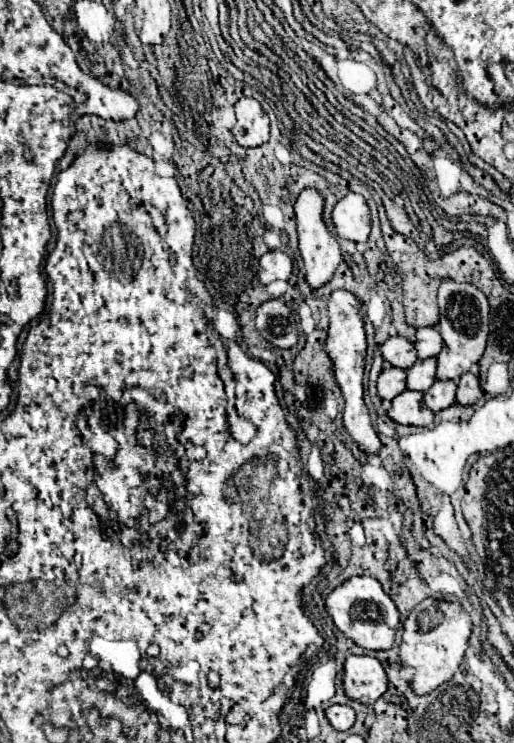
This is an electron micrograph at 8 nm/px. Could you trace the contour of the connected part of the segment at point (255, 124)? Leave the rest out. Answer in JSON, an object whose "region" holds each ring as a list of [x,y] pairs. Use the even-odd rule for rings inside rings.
{"region":[[[242,97],[236,105],[236,127],[232,135],[242,147],[258,147],[268,141],[270,119],[254,97]]]}

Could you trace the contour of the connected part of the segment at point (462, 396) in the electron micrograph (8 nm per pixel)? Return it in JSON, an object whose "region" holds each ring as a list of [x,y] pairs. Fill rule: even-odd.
{"region":[[[470,371],[464,373],[458,381],[458,393],[456,393],[456,401],[460,405],[472,405],[476,403],[478,399],[482,399],[484,393],[480,389],[480,381],[476,375],[472,375]]]}

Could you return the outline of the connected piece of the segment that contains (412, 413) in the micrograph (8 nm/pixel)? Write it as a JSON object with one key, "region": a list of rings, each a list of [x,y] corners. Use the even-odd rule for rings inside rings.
{"region":[[[406,389],[400,393],[388,411],[388,415],[402,425],[416,425],[416,427],[426,427],[432,423],[434,413],[424,405],[424,395],[420,391],[410,391]]]}

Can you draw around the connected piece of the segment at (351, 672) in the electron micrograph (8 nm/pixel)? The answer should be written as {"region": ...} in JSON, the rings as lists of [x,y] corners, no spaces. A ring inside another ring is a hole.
{"region":[[[350,655],[344,663],[344,691],[350,699],[374,705],[388,691],[388,677],[382,663],[368,655]]]}

